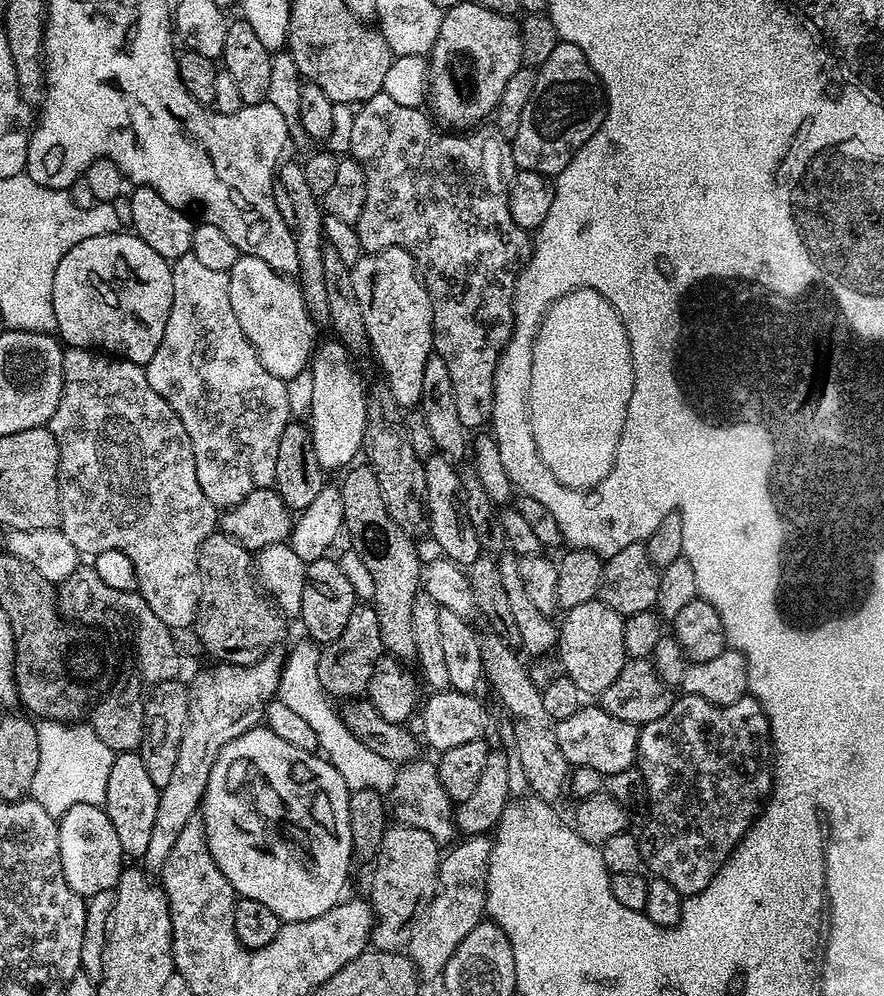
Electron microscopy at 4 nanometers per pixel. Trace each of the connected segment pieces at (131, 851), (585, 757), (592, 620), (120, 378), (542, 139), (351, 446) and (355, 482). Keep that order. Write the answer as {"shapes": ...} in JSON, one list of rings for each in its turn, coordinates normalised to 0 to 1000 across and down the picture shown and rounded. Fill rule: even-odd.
{"shapes":[[[[157,754],[130,756],[115,810],[124,821],[124,829],[133,836],[141,860],[162,861],[165,857],[179,821],[180,800],[181,792],[174,789],[174,781],[170,781],[170,773],[165,773],[165,765],[161,765]]],[[[663,709],[654,713],[654,717],[645,717],[645,721],[628,724],[628,729],[631,749],[648,772],[666,770],[686,780],[719,766],[724,731],[713,725],[704,725],[704,721],[695,721],[695,717],[686,717],[686,713],[676,709]]],[[[678,600],[644,610],[637,617],[638,623],[631,627],[631,656],[637,678],[645,680],[662,700],[678,700],[679,695],[704,677],[706,664],[712,662],[706,648],[706,619],[690,612]]],[[[77,349],[72,354],[72,387],[70,388],[70,400],[66,404],[66,412],[54,422],[53,430],[59,433],[66,444],[68,453],[68,528],[67,531],[79,540],[90,556],[107,556],[115,552],[138,552],[147,564],[152,564],[152,576],[154,588],[158,599],[183,620],[188,630],[196,633],[210,633],[217,618],[218,607],[222,604],[222,575],[218,574],[221,566],[218,561],[226,554],[229,544],[239,534],[247,530],[247,511],[244,507],[229,496],[224,488],[224,472],[219,464],[219,456],[215,448],[215,436],[210,436],[210,428],[206,428],[206,420],[197,416],[192,404],[174,392],[167,383],[167,374],[160,366],[146,361],[135,360],[126,355],[114,355],[109,351],[97,349]]],[[[631,43],[627,46],[622,58],[610,65],[604,94],[600,94],[600,102],[595,102],[595,110],[590,110],[590,122],[586,127],[586,135],[577,142],[577,157],[584,160],[584,169],[604,171],[614,177],[624,179],[649,159],[649,155],[681,127],[686,111],[686,97],[674,71],[663,62],[663,54],[648,44]]],[[[372,339],[363,349],[361,346],[354,352],[351,362],[351,374],[353,373],[351,437],[355,456],[360,456],[360,462],[371,476],[376,476],[379,470],[393,471],[404,461],[402,458],[408,457],[412,448],[412,433],[416,423],[414,416],[416,390],[407,379],[406,371],[398,366],[397,359],[399,360],[395,350],[383,341]]],[[[407,465],[395,469],[388,475],[389,483],[382,486],[390,509],[391,538],[398,541],[397,553],[410,560],[423,583],[423,600],[419,605],[428,616],[434,655],[454,665],[466,665],[471,661],[466,621],[471,595],[477,590],[477,565],[467,539],[460,538],[455,528],[441,520],[441,512],[437,512],[423,472],[415,465]]]]}

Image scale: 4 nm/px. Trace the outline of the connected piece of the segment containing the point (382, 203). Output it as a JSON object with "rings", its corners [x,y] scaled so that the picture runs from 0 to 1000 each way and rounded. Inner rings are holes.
{"rings":[[[434,91],[423,94],[423,98],[413,100],[411,104],[406,105],[405,111],[400,115],[400,131],[396,131],[396,157],[397,160],[407,164],[414,175],[414,205],[403,224],[403,234],[407,248],[413,254],[431,253],[438,249],[454,249],[468,259],[471,272],[475,274],[475,279],[480,282],[489,304],[489,347],[492,356],[498,357],[500,363],[505,363],[509,385],[514,387],[514,405],[518,407],[518,420],[523,423],[525,430],[543,432],[557,421],[559,373],[566,353],[572,347],[579,334],[579,324],[581,323],[579,293],[584,289],[584,279],[588,276],[589,268],[600,256],[600,233],[598,230],[586,227],[586,223],[581,223],[581,219],[577,219],[577,207],[575,206],[577,181],[574,176],[570,178],[571,142],[564,136],[546,137],[545,134],[538,132],[533,135],[497,137],[492,128],[494,129],[494,126],[483,111],[455,106],[455,102],[446,102],[446,98],[441,98],[441,94],[437,94]]]}

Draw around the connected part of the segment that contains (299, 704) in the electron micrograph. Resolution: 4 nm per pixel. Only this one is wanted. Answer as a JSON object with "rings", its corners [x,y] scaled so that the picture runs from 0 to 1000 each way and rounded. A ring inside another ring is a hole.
{"rings":[[[344,641],[340,647],[331,649],[326,663],[324,659],[319,667],[314,702],[328,709],[328,713],[334,713],[344,724],[351,725],[355,737],[360,737],[361,754],[378,769],[378,773],[387,777],[387,785],[391,785],[395,793],[404,795],[419,791],[424,795],[438,797],[448,780],[449,768],[423,757],[423,753],[417,753],[415,749],[410,749],[410,745],[405,745],[405,741],[400,741],[397,733],[389,728],[388,718],[381,712],[380,715],[376,712],[377,704],[368,695],[364,685],[360,685],[361,660],[362,651],[352,642]]]}

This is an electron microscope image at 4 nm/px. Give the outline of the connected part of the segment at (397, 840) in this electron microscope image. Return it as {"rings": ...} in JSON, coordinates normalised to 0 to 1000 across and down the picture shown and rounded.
{"rings":[[[445,826],[425,854],[421,876],[421,943],[420,951],[428,956],[450,956],[462,951],[466,935],[483,916],[498,890],[499,848],[468,829]]]}

